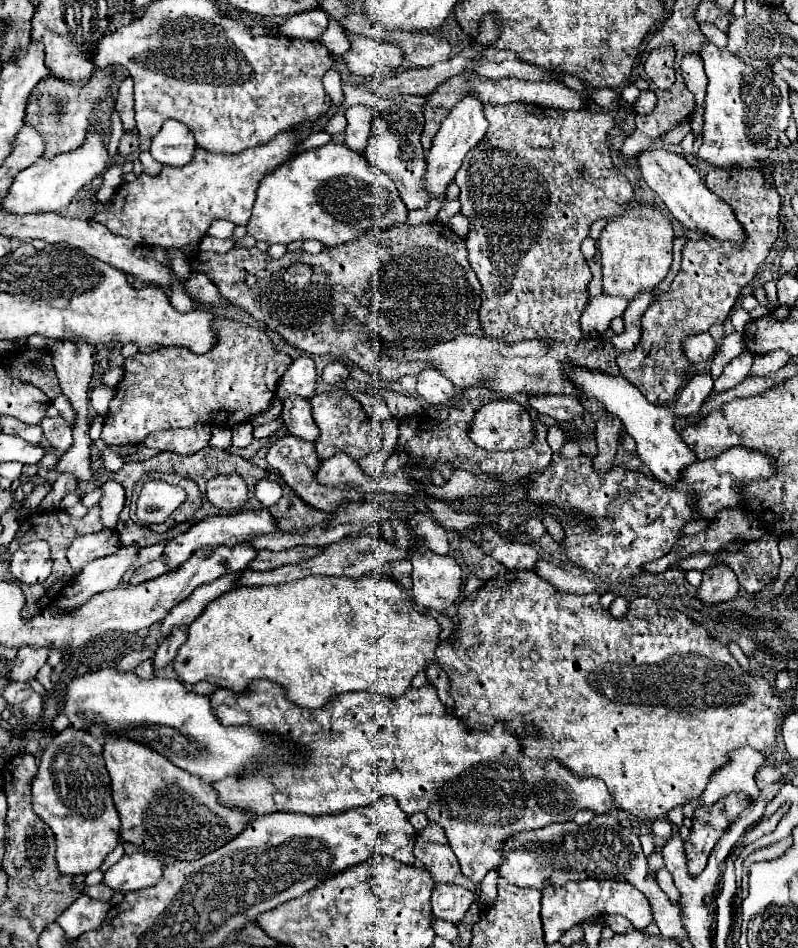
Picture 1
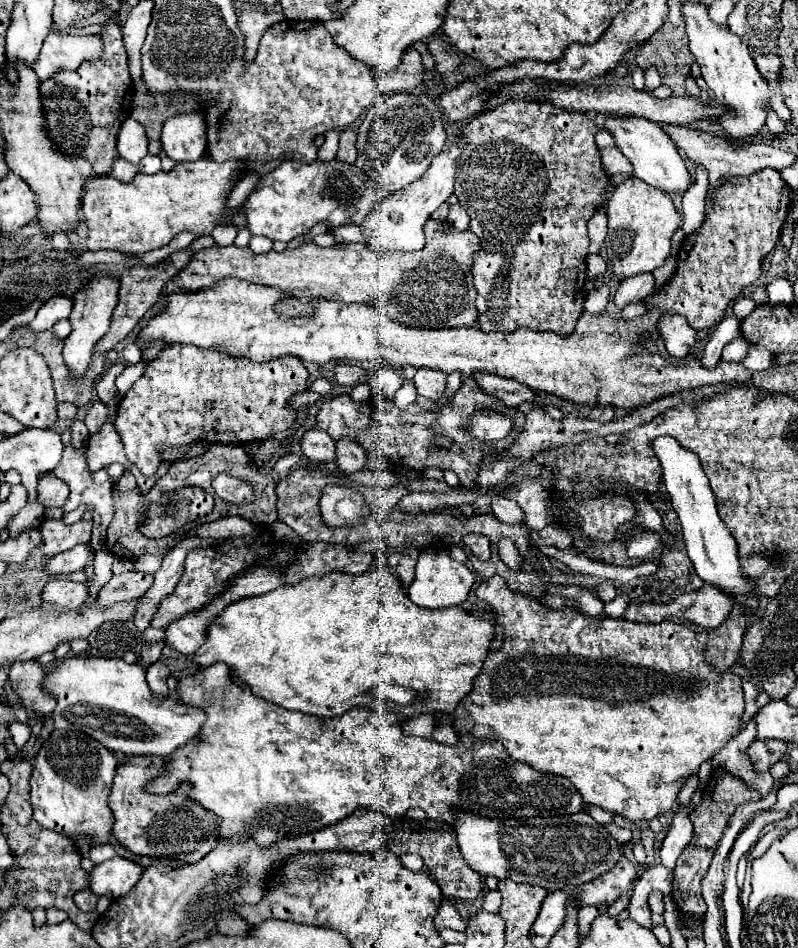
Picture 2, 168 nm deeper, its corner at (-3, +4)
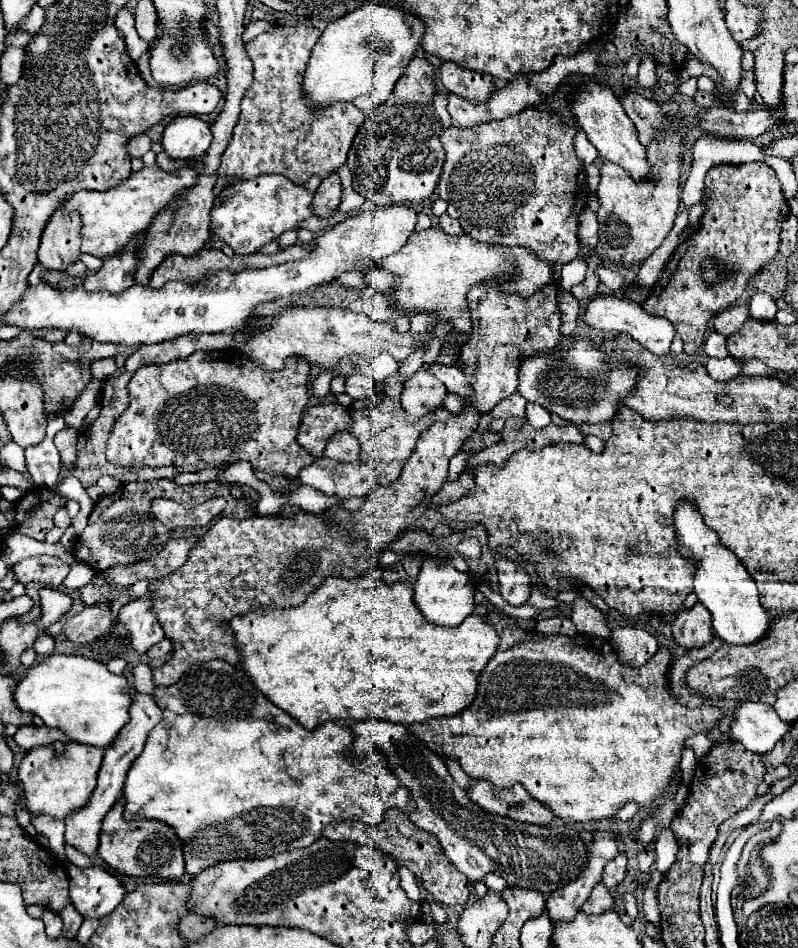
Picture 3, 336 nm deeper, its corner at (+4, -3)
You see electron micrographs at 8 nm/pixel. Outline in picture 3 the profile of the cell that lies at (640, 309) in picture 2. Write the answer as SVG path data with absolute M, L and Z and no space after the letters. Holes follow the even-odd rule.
M596 297L594 301L590 301L586 305L586 313L584 313L584 321L596 329L602 331L618 331L618 333L628 333L630 337L634 337L642 347L646 347L650 353L664 357L670 351L672 339L676 335L674 325L670 325L670 321L666 317L654 317L648 315L640 303L630 301L630 299L618 299L618 297Z

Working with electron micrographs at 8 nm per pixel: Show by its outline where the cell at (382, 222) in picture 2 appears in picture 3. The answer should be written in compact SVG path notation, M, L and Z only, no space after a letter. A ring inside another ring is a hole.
M408 205L376 207L374 211L354 215L338 223L334 229L322 233L314 241L314 249L308 259L290 261L290 263L282 263L282 265L274 265L274 267L258 269L258 271L256 269L242 271L242 273L220 271L216 275L210 275L210 279L204 285L168 283L162 289L132 285L130 289L118 295L112 295L108 291L88 293L82 287L68 287L64 291L56 291L48 283L40 283L36 289L28 287L24 293L24 299L6 313L6 325L18 325L18 327L28 327L28 329L56 327L56 329L64 329L66 333L76 331L96 341L110 341L124 347L138 347L142 343L158 343L158 341L166 341L166 339L180 337L186 333L234 333L244 327L244 323L252 317L252 309L258 303L274 301L280 297L288 297L290 293L298 293L298 291L318 287L322 283L330 283L344 271L368 271L370 267L378 265L384 257L398 253L402 247L406 247L408 237L414 233L416 221L418 221L418 211Z

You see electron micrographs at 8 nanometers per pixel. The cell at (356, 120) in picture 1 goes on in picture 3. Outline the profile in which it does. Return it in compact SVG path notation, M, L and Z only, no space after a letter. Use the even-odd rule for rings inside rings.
M332 171L318 187L318 191L314 193L314 213L318 217L330 217L332 211L338 207L340 203L340 195L342 195L342 189L340 189L340 177L336 171Z

